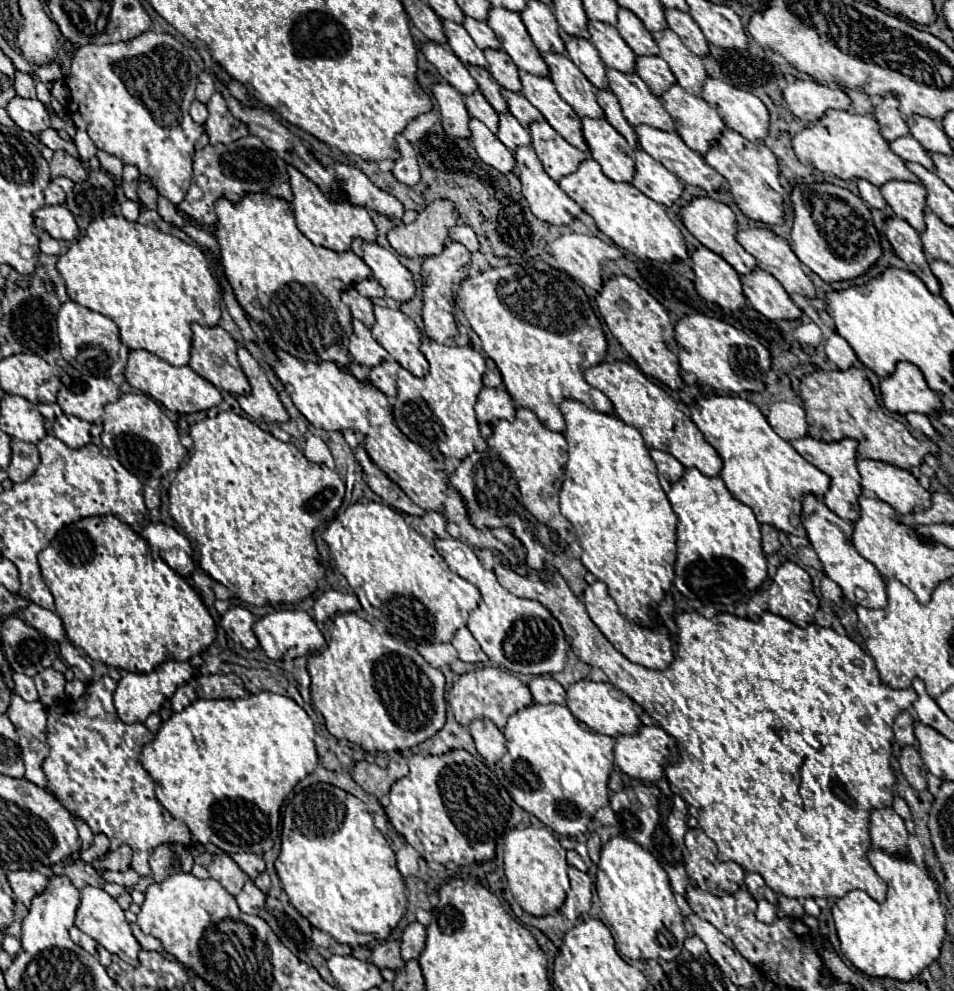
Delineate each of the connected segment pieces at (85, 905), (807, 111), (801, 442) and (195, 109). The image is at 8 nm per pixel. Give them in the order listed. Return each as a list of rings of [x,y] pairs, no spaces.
[[[84,887],[82,897],[80,897],[80,907],[76,911],[76,927],[96,939],[104,949],[108,949],[112,955],[118,955],[122,961],[134,965],[138,963],[138,951],[142,951],[140,943],[132,935],[130,923],[124,917],[122,907],[116,903],[114,897],[110,897],[106,891],[100,887]]]
[[[796,79],[784,91],[790,111],[802,121],[816,121],[826,109],[848,109],[850,99],[842,89],[830,89],[818,81]]]
[[[810,435],[806,437],[800,437],[800,439],[794,439],[790,441],[790,445],[808,461],[812,463],[814,467],[818,467],[820,471],[824,471],[828,477],[830,477],[830,487],[824,495],[824,503],[826,507],[836,513],[840,519],[848,519],[848,521],[856,521],[858,515],[860,515],[860,507],[858,507],[858,495],[862,491],[860,487],[860,475],[856,471],[856,447],[858,443],[854,439],[842,439],[842,441],[832,441],[832,443],[826,443],[826,441],[820,441],[820,439],[814,439]]]
[[[194,101],[192,107],[190,107],[190,115],[196,123],[204,123],[206,117],[208,117],[208,111],[206,111],[206,105],[200,103],[200,101]]]

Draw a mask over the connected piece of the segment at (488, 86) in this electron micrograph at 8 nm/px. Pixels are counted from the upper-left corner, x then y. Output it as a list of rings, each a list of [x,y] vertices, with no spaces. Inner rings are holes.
[[[466,65],[466,69],[468,69],[468,73],[476,79],[478,89],[480,89],[482,95],[486,97],[486,101],[488,101],[498,113],[506,111],[506,101],[504,101],[502,95],[500,95],[500,85],[498,85],[496,79],[488,73],[488,69],[478,67],[478,65]]]

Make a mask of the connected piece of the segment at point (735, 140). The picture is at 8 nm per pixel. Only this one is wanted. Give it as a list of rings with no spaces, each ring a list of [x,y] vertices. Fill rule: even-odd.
[[[724,129],[716,143],[708,149],[708,153],[704,153],[704,161],[726,179],[730,195],[748,219],[762,221],[766,225],[782,223],[784,199],[782,185],[778,181],[778,161],[776,155],[762,141],[748,141],[740,133]]]

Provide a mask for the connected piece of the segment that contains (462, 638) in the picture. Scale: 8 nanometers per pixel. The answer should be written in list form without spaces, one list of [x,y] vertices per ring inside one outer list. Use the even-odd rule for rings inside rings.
[[[466,627],[456,631],[456,635],[452,639],[452,645],[456,647],[460,659],[466,661],[466,663],[484,663],[484,661],[488,661],[486,653],[480,649],[478,641],[472,637],[472,633]]]

